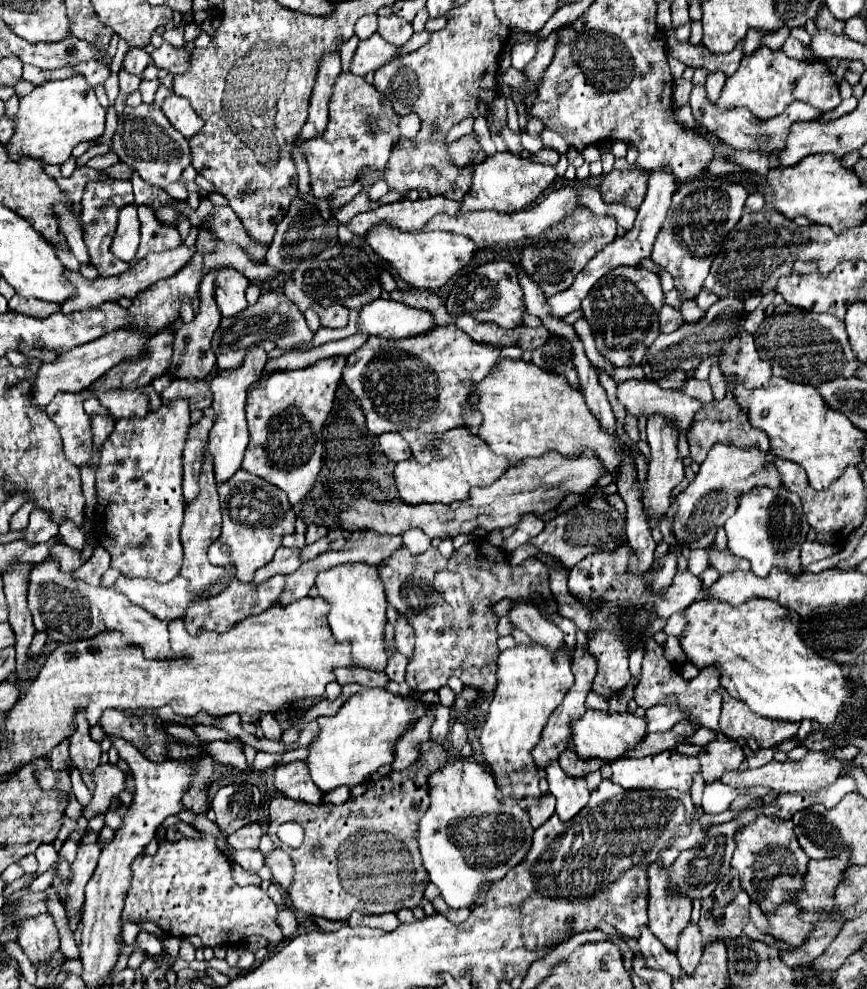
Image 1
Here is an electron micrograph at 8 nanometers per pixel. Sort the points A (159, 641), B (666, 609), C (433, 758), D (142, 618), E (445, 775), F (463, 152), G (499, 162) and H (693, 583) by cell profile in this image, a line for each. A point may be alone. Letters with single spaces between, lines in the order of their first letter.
A D
B H
C
E
F
G

